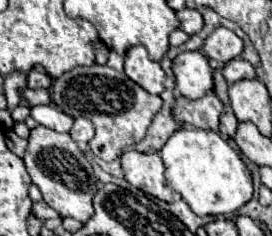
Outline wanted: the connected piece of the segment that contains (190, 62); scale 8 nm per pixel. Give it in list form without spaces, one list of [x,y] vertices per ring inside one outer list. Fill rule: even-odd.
[[[181,52],[173,60],[175,90],[185,98],[205,96],[213,88],[209,60],[203,52]]]

